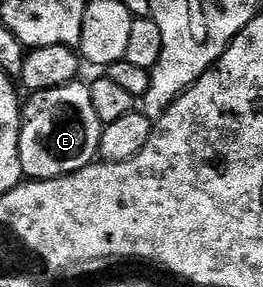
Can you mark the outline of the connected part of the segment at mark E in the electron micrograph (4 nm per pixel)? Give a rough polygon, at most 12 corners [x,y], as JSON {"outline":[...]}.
{"outline":[[90,85],[23,103],[18,156],[45,182],[97,161]]}

